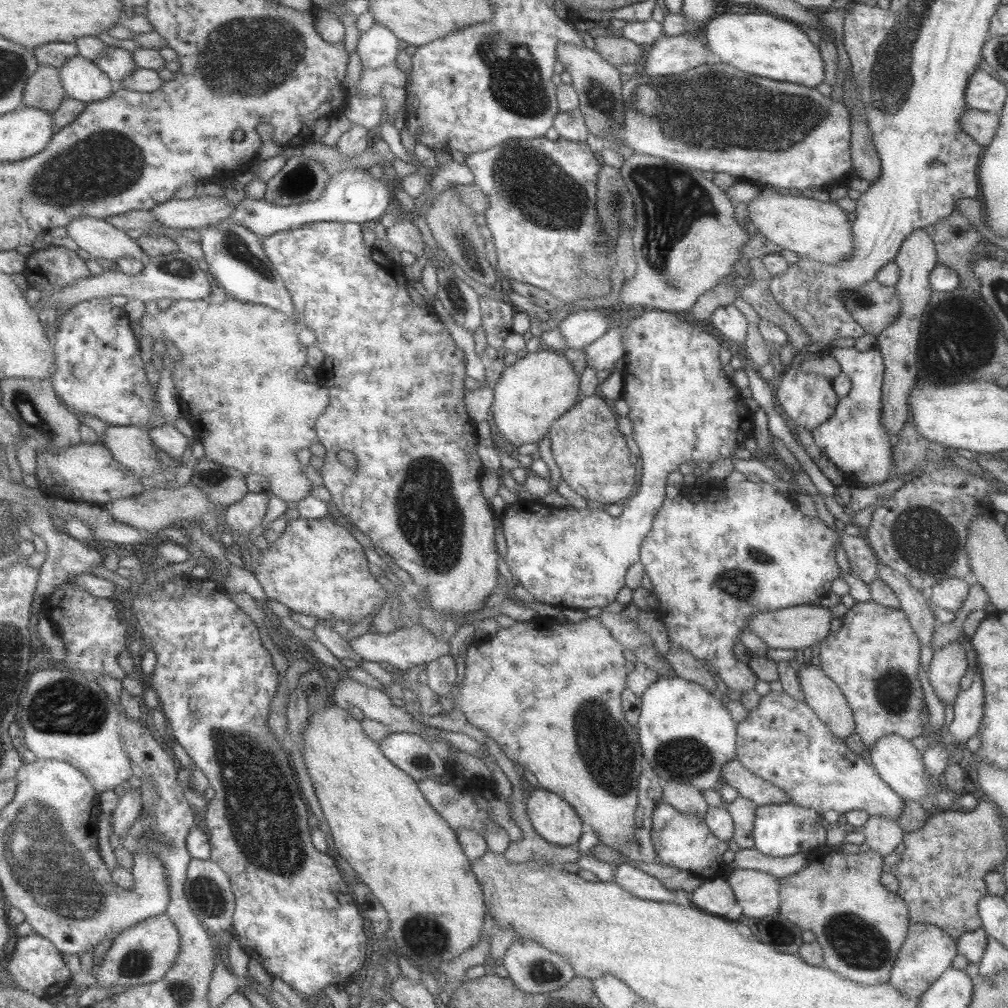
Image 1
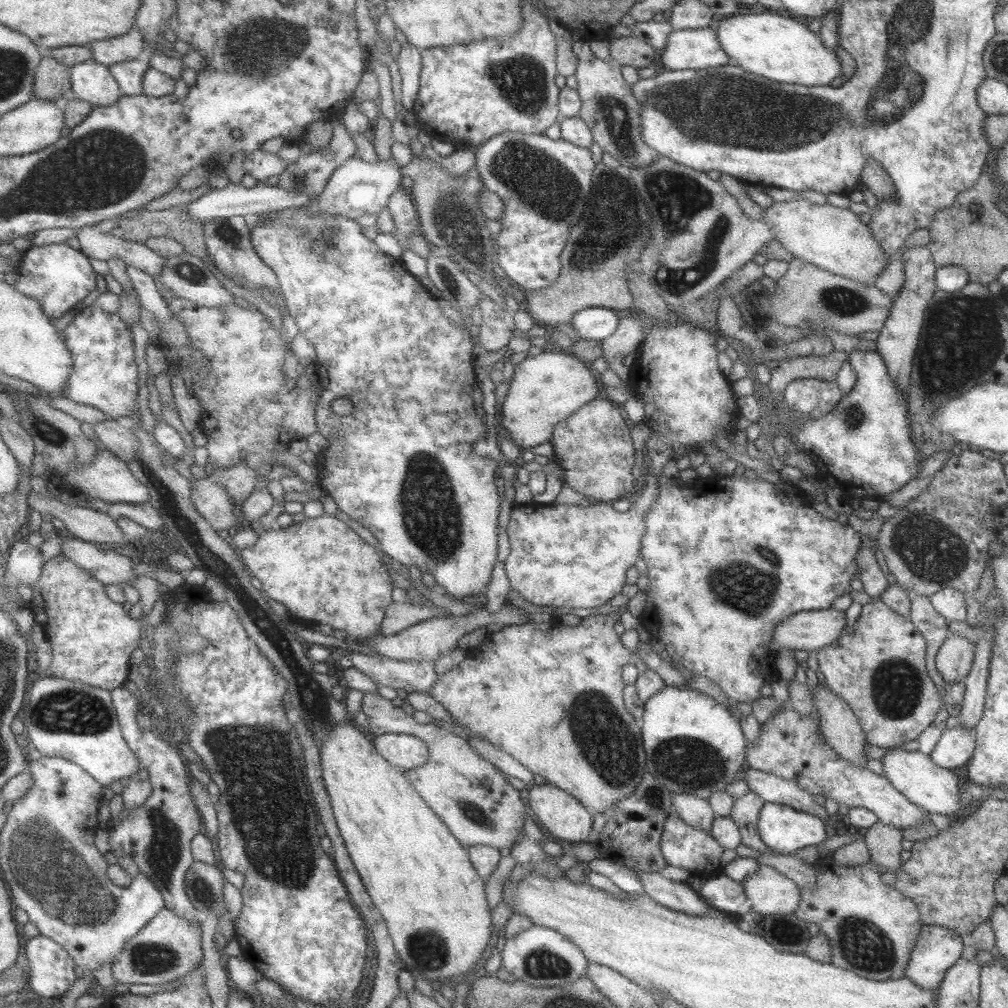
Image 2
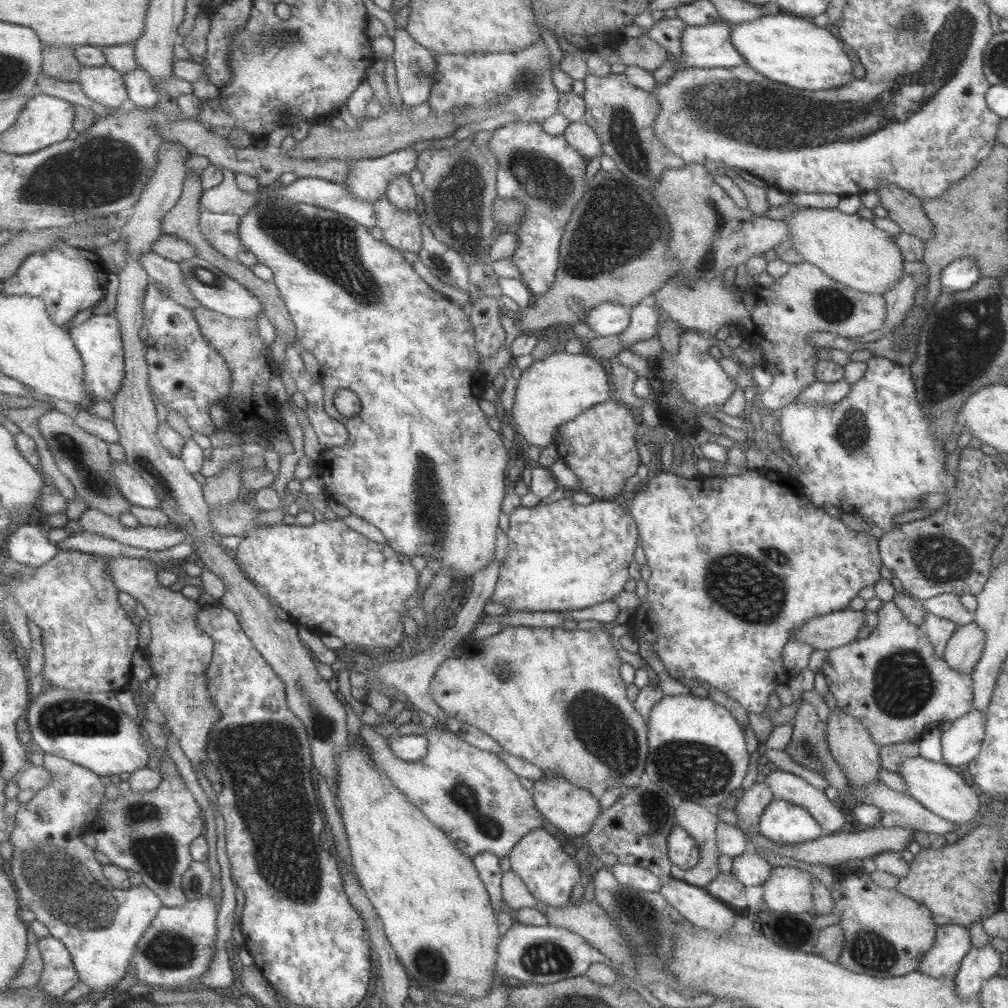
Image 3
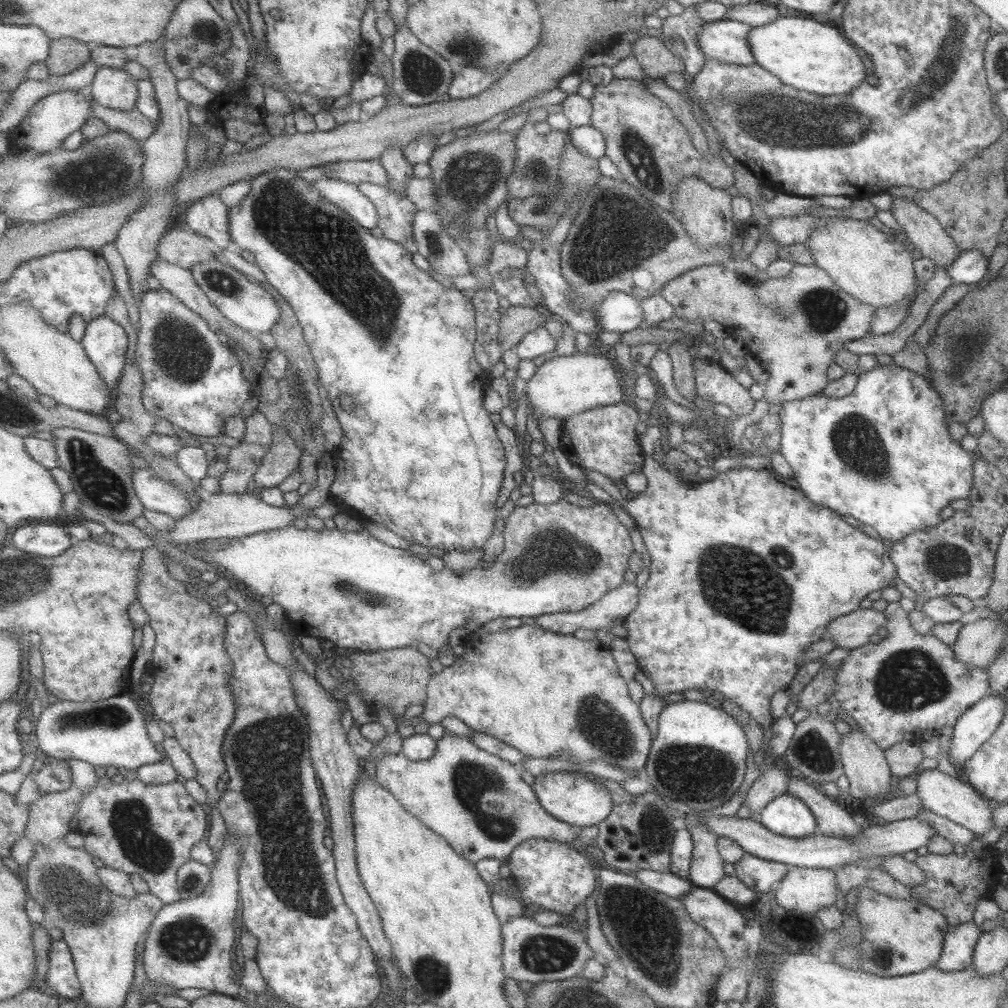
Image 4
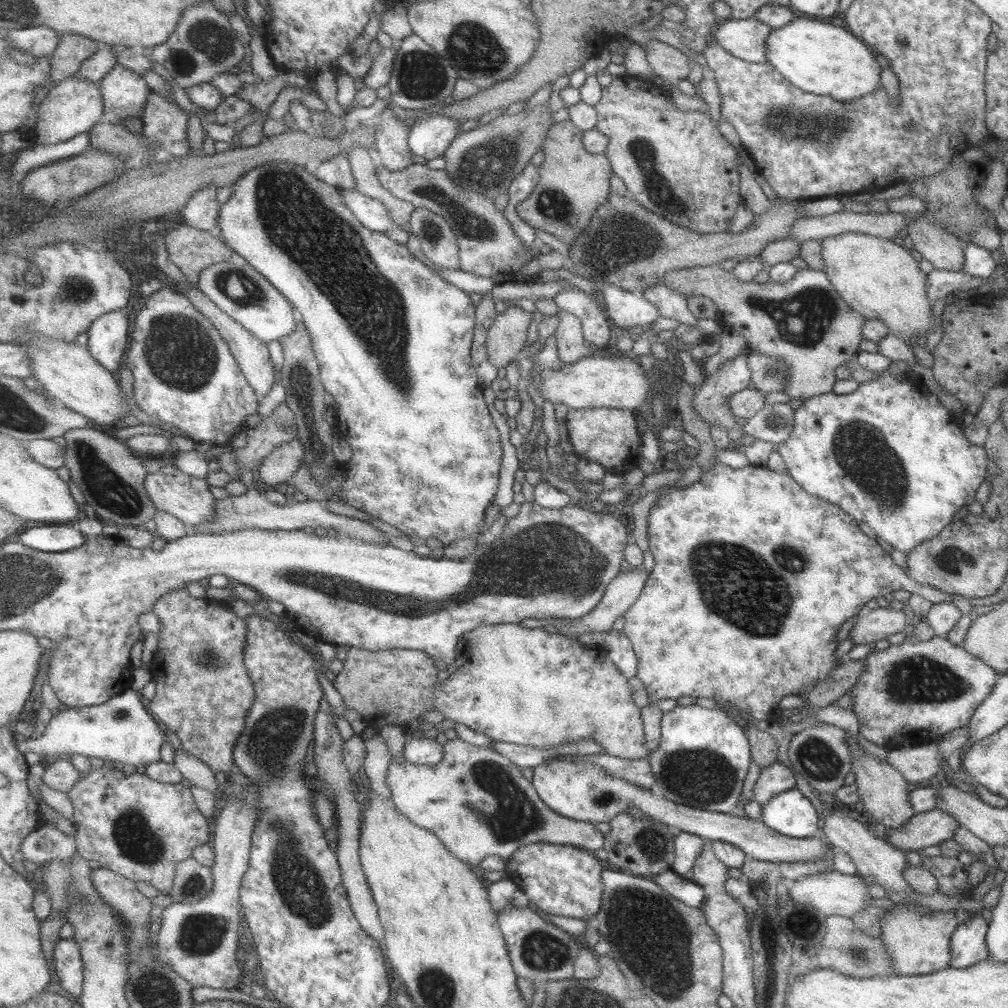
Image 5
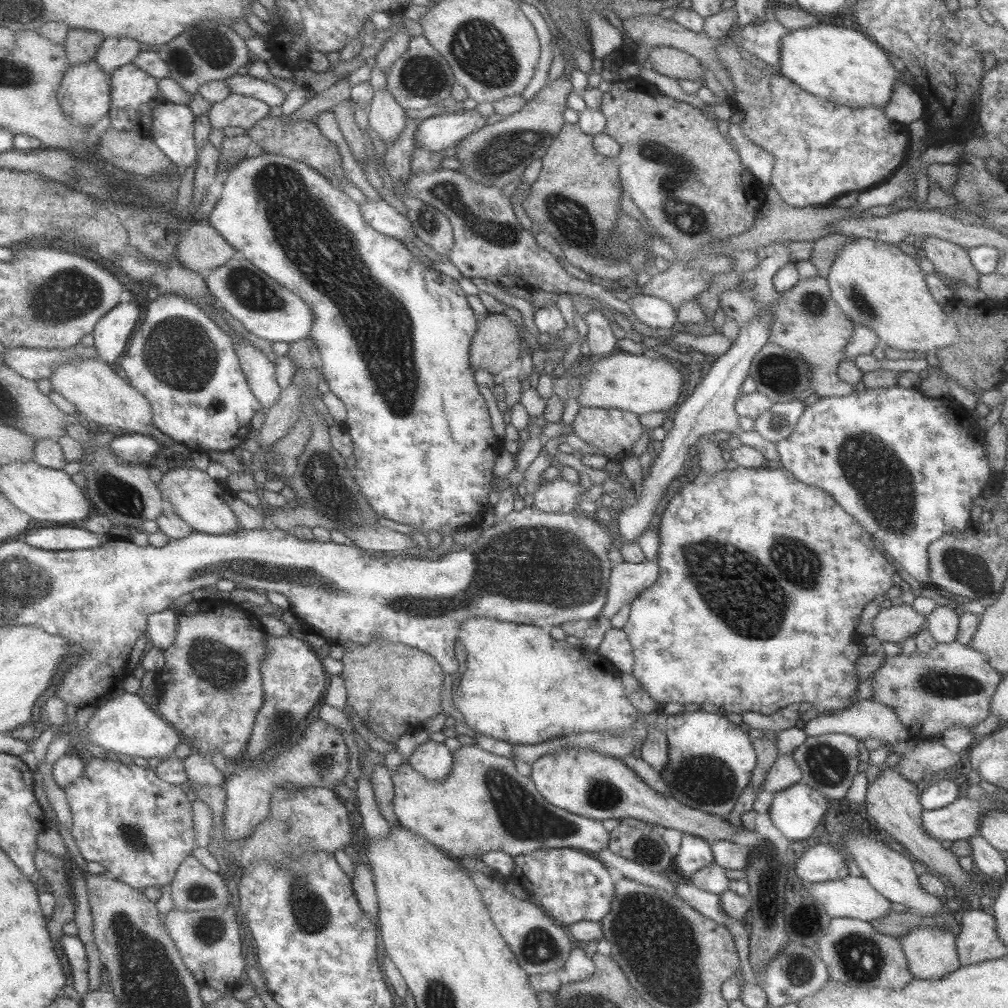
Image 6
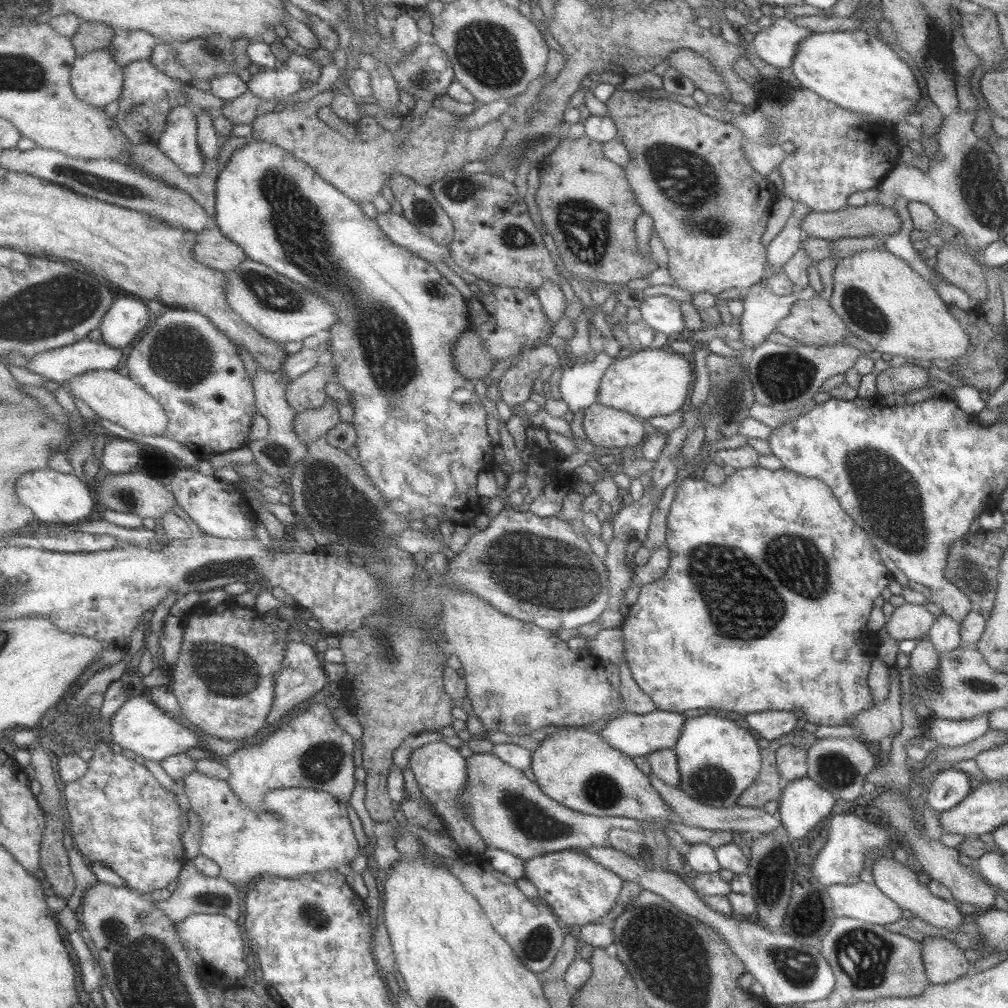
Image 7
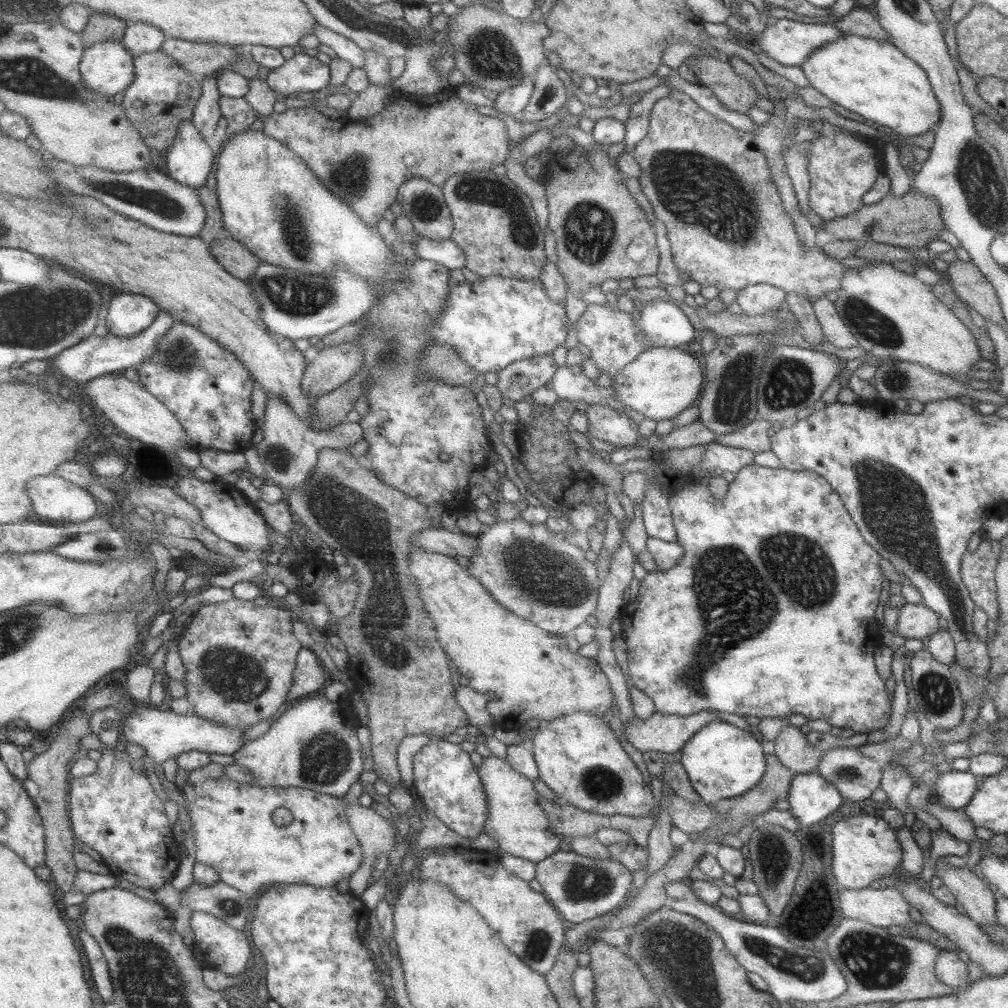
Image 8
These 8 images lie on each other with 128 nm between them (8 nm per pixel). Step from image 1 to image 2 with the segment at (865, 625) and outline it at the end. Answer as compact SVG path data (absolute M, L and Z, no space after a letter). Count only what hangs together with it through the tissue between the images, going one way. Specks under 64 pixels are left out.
M876 598L863 604L855 623L853 632L837 636L835 642L816 650L818 670L823 674L826 688L840 697L857 718L862 727L866 742L879 748L899 748L903 743L917 739L928 728L943 706L948 716L957 718L960 712L965 686L962 681L945 684L938 692L925 668L925 639L917 631L908 616L897 614Z

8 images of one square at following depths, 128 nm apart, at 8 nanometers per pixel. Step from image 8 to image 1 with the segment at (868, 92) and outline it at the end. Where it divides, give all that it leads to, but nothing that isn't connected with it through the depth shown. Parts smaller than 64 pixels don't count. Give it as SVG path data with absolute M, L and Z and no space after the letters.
M765 12L721 14L702 25L707 47L715 61L727 63L738 71L766 79L815 87L823 80L823 61L819 49L807 39L797 24L777 19Z

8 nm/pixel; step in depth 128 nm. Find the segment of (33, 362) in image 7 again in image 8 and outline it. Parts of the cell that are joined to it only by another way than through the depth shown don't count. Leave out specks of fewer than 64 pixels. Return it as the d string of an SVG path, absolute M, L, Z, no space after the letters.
M161 310L155 322L140 335L127 338L113 335L111 332L104 337L91 335L77 344L76 347L69 348L61 355L53 358L51 369L57 376L63 375L75 382L89 382L94 378L115 373L117 370L135 369L137 364L143 364L157 353L160 344L158 341L161 341L161 338L175 326L175 322L176 318L174 316L171 316L165 310Z

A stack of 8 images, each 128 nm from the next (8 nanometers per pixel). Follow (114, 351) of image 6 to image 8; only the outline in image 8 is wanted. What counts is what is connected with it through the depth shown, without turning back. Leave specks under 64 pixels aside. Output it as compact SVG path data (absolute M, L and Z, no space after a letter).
M123 293L113 298L108 310L109 332L119 337L133 337L148 329L162 308L142 294Z

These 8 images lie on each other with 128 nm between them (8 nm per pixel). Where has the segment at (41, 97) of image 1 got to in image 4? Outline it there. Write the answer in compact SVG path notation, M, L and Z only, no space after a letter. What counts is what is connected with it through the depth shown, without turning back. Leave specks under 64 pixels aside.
M74 38L52 40L51 52L46 60L49 70L55 75L75 72L91 60L92 44Z

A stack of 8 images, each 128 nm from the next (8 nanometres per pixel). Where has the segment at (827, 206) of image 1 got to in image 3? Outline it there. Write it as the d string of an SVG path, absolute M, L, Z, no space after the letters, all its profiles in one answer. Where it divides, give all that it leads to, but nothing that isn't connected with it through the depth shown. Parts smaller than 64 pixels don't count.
M812 207L786 208L788 216L781 222L789 227L788 242L795 248L795 251L802 257L804 262L817 266L825 275L832 280L851 288L856 292L883 295L902 274L903 256L895 245L892 236L873 226L869 220L864 220L857 214L842 214L838 209L817 209Z

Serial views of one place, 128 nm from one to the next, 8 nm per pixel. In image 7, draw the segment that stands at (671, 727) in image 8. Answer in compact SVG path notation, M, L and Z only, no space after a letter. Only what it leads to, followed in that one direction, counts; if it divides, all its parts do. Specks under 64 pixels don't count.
M653 710L648 714L632 714L624 712L615 720L611 720L606 724L605 728L598 734L602 740L608 742L612 748L619 750L626 756L645 757L651 752L662 749L673 749L675 741L678 740L681 733L682 725L685 723L685 716L681 713L666 712L661 710Z

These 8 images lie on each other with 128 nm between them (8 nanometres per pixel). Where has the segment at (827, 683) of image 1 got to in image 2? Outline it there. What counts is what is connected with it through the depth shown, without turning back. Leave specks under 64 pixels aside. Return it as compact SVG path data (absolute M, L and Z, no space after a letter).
M817 682L812 706L817 708L821 736L833 753L853 767L865 767L866 739L848 705Z

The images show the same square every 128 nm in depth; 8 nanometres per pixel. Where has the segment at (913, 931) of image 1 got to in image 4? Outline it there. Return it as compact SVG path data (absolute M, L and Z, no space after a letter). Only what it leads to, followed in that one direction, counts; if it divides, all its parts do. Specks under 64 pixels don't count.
M972 920L955 926L948 925L943 938L941 954L937 956L932 967L942 972L957 972L970 968L972 950L981 935L981 927Z

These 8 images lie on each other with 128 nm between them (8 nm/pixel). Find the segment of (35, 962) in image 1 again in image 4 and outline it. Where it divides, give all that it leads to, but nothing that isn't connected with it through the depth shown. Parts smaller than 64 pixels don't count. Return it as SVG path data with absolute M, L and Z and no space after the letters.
M63 938L53 940L50 949L50 970L45 978L47 986L55 990L56 996L69 997L72 1001L81 998L82 984L69 943Z

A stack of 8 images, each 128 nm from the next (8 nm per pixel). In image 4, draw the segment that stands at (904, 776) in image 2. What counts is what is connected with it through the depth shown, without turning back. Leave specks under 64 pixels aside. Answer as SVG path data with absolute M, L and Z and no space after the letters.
M936 768L923 770L919 775L913 776L913 778L916 784L915 793L919 795L923 808L946 818L946 820L954 824L963 826L963 828L969 830L977 838L988 834L988 831L994 827L994 822L991 819L991 810L987 806L987 800L969 784L961 782L957 777L948 776L936 770Z

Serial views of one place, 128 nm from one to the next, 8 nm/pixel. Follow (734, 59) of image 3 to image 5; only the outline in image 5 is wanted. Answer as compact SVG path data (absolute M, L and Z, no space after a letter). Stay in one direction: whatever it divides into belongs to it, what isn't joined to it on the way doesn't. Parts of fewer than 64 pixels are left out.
M727 19L718 21L708 38L738 59L761 63L765 62L765 36L769 32L769 25L755 19Z

